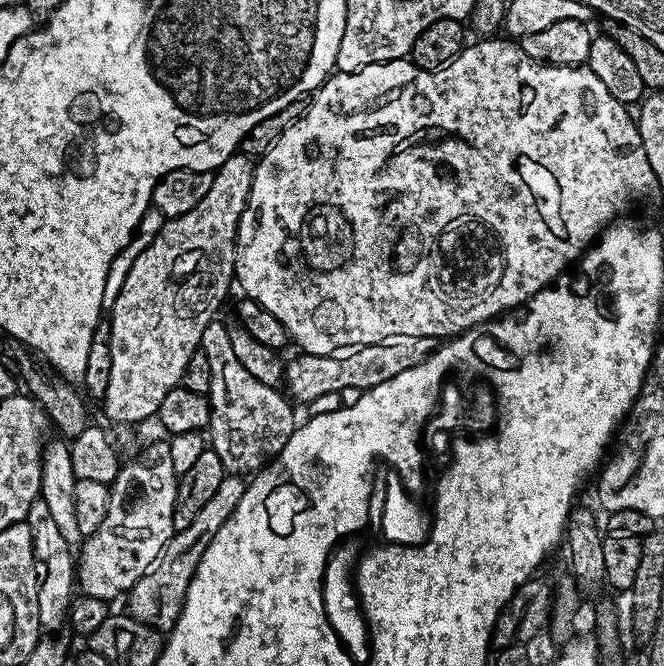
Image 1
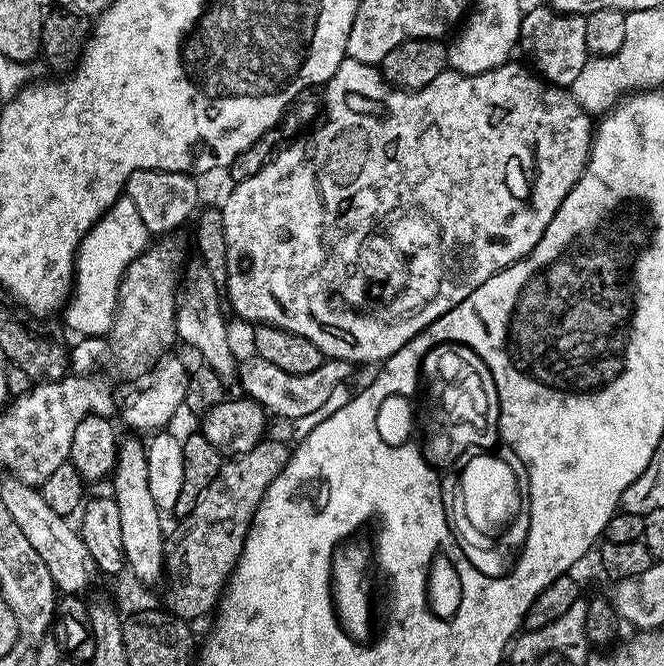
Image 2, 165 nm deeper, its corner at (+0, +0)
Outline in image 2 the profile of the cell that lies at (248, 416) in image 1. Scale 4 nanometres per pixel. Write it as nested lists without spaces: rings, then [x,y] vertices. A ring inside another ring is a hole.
[[[196,266],[183,277],[182,295],[176,305],[176,326],[181,341],[185,340],[207,367],[218,375],[231,378],[238,372],[238,356],[232,353],[232,340],[228,337],[228,324],[224,321],[224,308],[221,289],[216,287],[214,278],[203,266]],[[220,300],[221,304],[220,305]],[[224,307],[224,308],[223,308]]]

